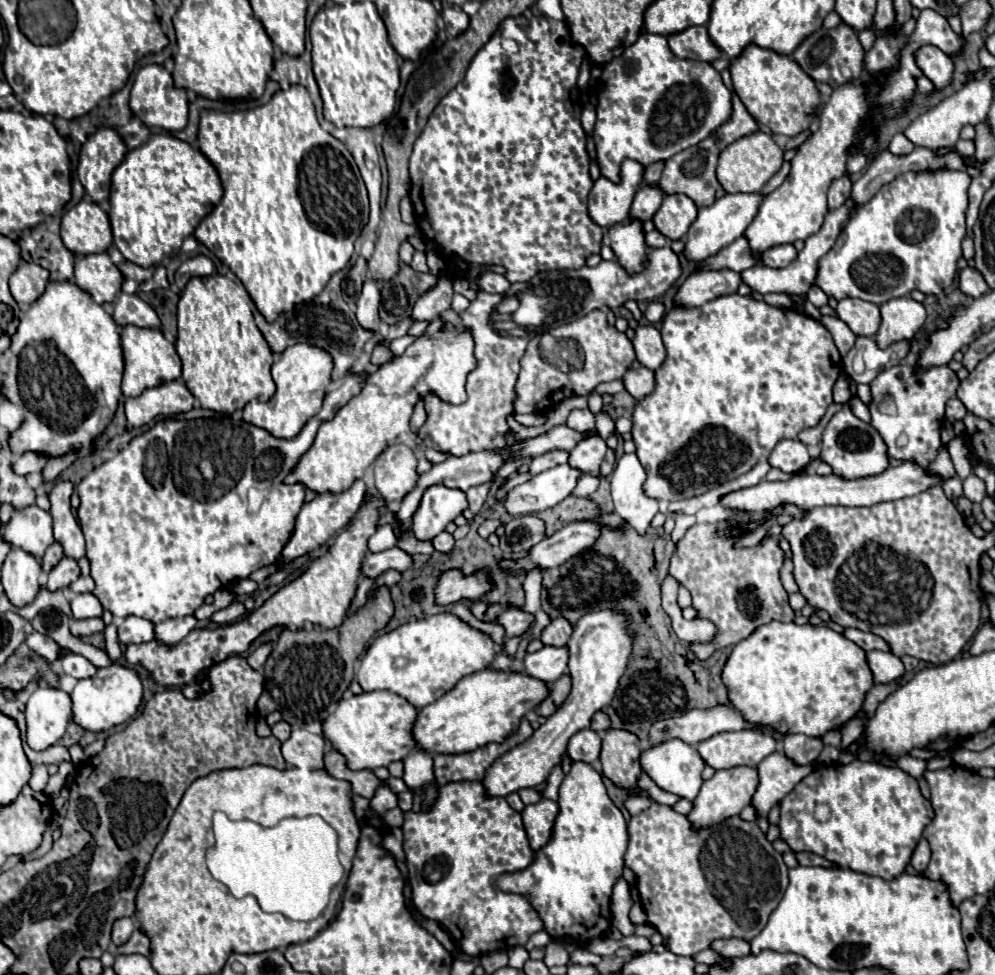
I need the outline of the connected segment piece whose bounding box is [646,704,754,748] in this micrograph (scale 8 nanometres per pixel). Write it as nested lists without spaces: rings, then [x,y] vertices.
[[[730,704],[716,706],[712,710],[692,710],[686,712],[684,716],[656,720],[656,724],[652,724],[650,728],[646,748],[652,748],[672,738],[682,738],[682,742],[696,746],[714,734],[742,730],[742,728],[754,728],[754,726],[748,724],[742,718],[742,714],[736,712]]]

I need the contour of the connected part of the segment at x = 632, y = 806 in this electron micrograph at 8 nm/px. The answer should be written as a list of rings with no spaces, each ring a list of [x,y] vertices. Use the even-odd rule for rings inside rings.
[[[636,796],[636,798],[630,798],[630,800],[626,800],[626,808],[628,808],[628,812],[634,816],[634,814],[640,814],[640,812],[644,812],[644,810],[648,810],[650,808],[650,800],[648,798],[642,798],[642,796]]]

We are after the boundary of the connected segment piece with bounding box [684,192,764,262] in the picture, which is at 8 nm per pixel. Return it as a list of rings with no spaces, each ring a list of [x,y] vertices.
[[[750,192],[750,194],[726,194],[720,200],[716,200],[712,206],[704,206],[698,210],[696,222],[692,222],[688,234],[686,234],[686,258],[694,262],[702,262],[704,258],[716,254],[720,248],[732,244],[736,238],[742,236],[742,232],[748,228],[748,224],[754,220],[760,204],[764,200],[764,194]]]

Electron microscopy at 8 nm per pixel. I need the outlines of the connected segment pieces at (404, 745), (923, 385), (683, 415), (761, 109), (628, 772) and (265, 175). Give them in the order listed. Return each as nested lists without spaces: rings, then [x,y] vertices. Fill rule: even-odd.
[[[364,692],[348,700],[340,700],[336,710],[322,720],[324,738],[330,746],[346,758],[352,770],[374,770],[402,760],[416,748],[412,738],[412,724],[416,708],[392,692]]]
[[[896,364],[876,376],[870,384],[872,404],[870,414],[874,422],[882,422],[882,438],[888,444],[888,456],[898,460],[914,460],[920,466],[934,462],[940,442],[940,426],[944,420],[944,404],[950,398],[956,398],[956,388],[960,380],[948,366],[934,366],[924,374],[916,376],[912,366]],[[902,438],[902,446],[898,440]]]
[[[728,294],[720,296],[716,300],[710,300],[708,304],[694,306],[694,308],[684,308],[684,306],[674,306],[662,320],[662,340],[666,346],[666,362],[656,370],[656,388],[652,394],[642,398],[636,404],[634,410],[634,426],[632,426],[632,436],[636,444],[636,456],[640,464],[644,466],[648,478],[644,482],[644,494],[654,498],[654,500],[686,500],[700,496],[724,482],[730,482],[742,474],[746,474],[762,456],[768,456],[772,448],[784,440],[784,438],[798,438],[798,434],[810,426],[816,426],[820,418],[824,416],[826,408],[832,404],[832,386],[838,380],[842,372],[842,358],[832,342],[830,332],[814,318],[792,310],[792,308],[774,308],[762,300],[754,300],[750,296],[740,296],[740,294]]]
[[[752,44],[740,60],[730,64],[730,76],[734,92],[740,96],[748,112],[776,134],[800,134],[810,126],[814,110],[822,104],[814,80],[800,68],[800,64],[796,64],[796,60],[780,56],[778,52],[768,52],[768,48],[756,48],[756,44]]]
[[[606,730],[600,754],[602,772],[620,788],[636,786],[640,776],[640,740],[632,732]]]
[[[290,86],[288,90],[278,90],[268,104],[246,112],[224,114],[204,110],[198,148],[218,170],[224,196],[198,224],[196,240],[240,278],[258,312],[268,322],[276,320],[280,312],[288,312],[296,304],[318,296],[330,276],[348,264],[354,240],[368,224],[368,194],[348,148],[320,128],[306,88]]]

